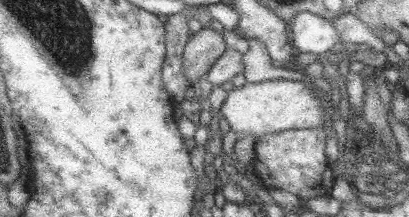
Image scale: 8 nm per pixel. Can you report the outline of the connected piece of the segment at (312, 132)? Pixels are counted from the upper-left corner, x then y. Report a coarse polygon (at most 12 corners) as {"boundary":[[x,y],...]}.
{"boundary":[[321,127],[255,139],[253,172],[299,199],[330,193]]}

